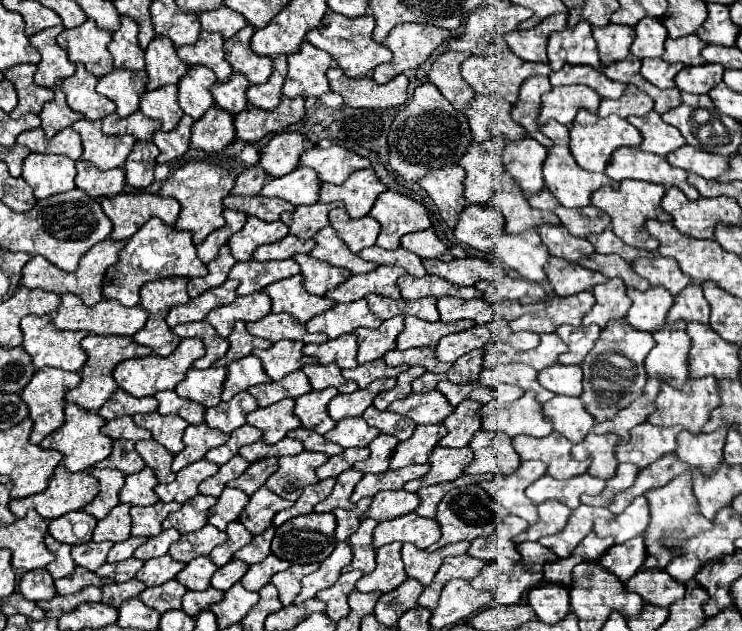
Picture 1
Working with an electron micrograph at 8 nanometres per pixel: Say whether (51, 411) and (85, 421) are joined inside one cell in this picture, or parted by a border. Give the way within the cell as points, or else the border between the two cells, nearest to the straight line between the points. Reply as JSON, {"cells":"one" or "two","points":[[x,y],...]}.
{"cells":"two","points":[[41,445],[48,434],[58,430],[65,422],[65,407],[67,403]]}

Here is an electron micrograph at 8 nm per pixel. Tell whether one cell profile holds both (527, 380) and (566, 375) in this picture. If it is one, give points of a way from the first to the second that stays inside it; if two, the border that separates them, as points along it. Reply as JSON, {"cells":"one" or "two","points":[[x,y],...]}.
{"cells":"two","points":[[539,371],[538,382],[540,382],[540,384],[544,386],[546,390],[553,392],[555,395]]}

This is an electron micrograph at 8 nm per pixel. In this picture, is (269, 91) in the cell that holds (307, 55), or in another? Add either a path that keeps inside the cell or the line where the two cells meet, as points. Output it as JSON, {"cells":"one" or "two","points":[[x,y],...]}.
{"cells":"two","points":[[283,95],[282,86],[284,85],[286,74],[288,73],[287,55]]}

